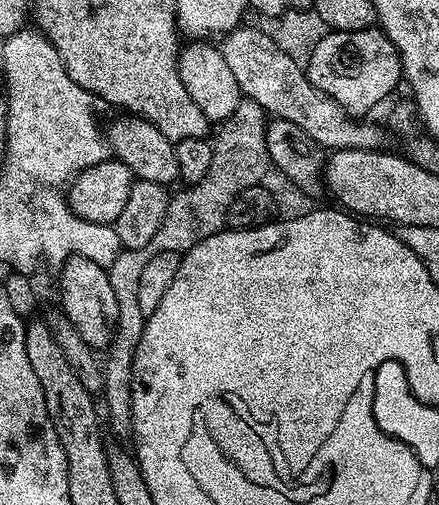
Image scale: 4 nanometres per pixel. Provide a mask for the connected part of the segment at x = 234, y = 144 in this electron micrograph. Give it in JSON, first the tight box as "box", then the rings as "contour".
{"box":[102,99,270,371],"contour":[[[242,99],[238,107],[234,107],[234,115],[219,122],[220,129],[214,133],[212,141],[212,162],[210,171],[198,182],[189,184],[180,194],[173,196],[168,202],[166,219],[162,219],[162,227],[158,227],[158,235],[146,243],[144,249],[121,248],[112,265],[107,266],[110,288],[114,290],[114,299],[118,299],[120,324],[116,326],[116,334],[112,336],[112,344],[106,350],[102,365],[105,370],[124,369],[131,371],[134,367],[134,351],[138,347],[138,339],[142,339],[146,315],[142,307],[138,307],[138,279],[142,279],[142,270],[155,253],[174,251],[185,254],[193,249],[202,239],[221,232],[228,220],[230,203],[246,187],[261,184],[270,170],[268,148],[266,147],[266,114],[258,103]]]}

